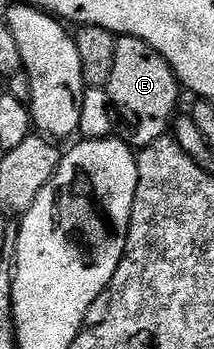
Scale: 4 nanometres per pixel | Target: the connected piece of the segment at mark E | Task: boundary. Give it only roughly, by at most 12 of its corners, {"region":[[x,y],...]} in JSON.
{"region":[[123,35],[108,85],[123,138],[170,134],[183,88],[147,41]]}

